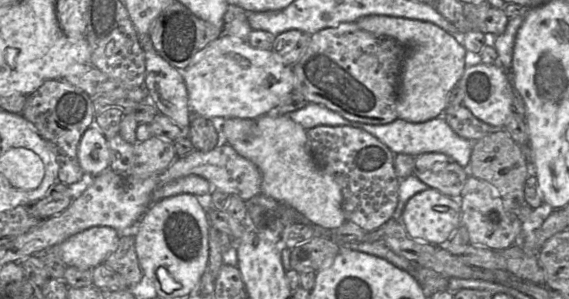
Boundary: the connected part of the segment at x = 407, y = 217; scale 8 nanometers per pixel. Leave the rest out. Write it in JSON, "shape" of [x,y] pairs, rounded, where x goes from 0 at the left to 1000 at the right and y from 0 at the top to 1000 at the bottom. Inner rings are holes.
{"shape":[[[752,629],[715,672],[703,742],[726,799],[780,826],[810,749],[808,679]]]}

